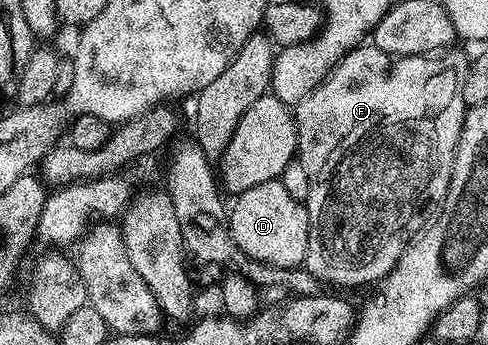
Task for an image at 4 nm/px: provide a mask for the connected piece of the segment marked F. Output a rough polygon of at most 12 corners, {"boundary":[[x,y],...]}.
{"boundary":[[360,43],[294,106],[305,267],[382,281],[442,207],[465,106]]}

